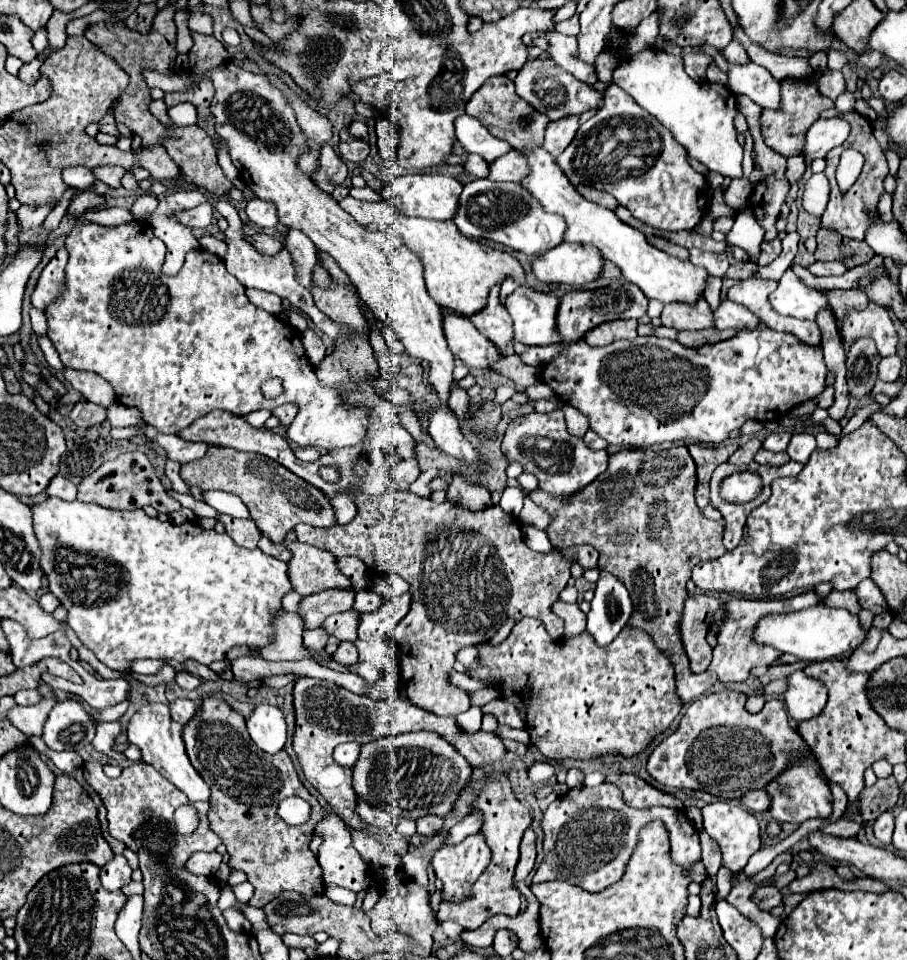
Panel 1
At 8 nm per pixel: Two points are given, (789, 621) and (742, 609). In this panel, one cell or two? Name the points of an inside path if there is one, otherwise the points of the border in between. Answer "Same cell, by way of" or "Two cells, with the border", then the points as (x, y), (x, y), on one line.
Two cells, with the border (782, 653), (778, 652), (775, 648), (756, 644), (752, 640), (756, 622), (759, 622), (760, 618), (767, 613), (800, 611), (804, 608), (825, 603)

